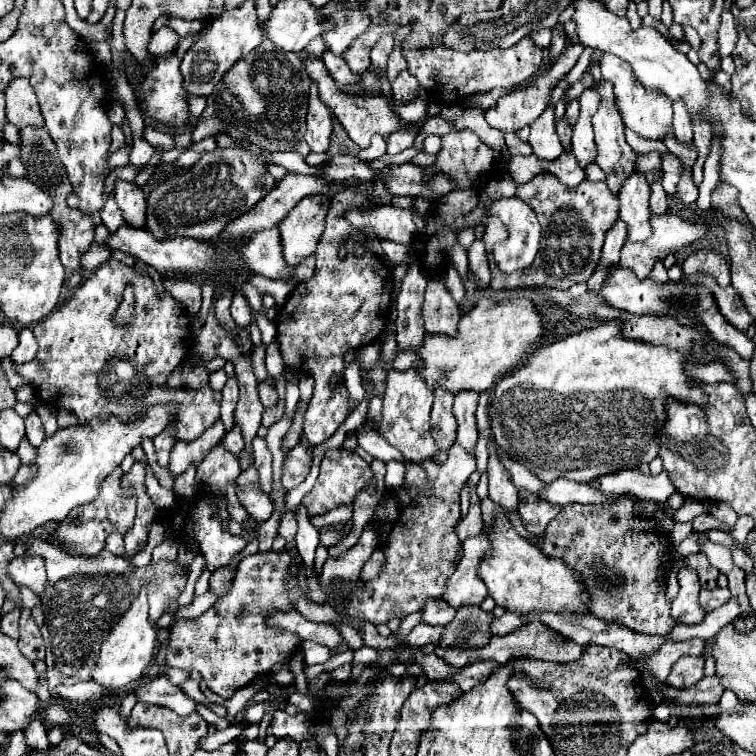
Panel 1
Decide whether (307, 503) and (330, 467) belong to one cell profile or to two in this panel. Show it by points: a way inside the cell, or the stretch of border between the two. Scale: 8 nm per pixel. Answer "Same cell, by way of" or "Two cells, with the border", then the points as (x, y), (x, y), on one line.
Same cell, by way of (324, 491)

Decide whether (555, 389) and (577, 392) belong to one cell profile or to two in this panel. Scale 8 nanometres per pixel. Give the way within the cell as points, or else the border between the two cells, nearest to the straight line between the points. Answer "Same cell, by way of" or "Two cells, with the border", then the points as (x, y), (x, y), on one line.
Same cell, by way of (566, 388)

